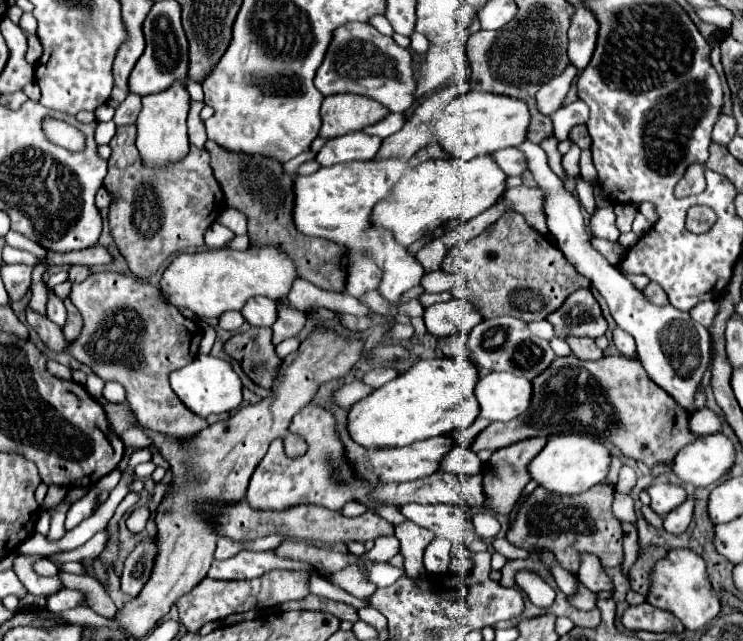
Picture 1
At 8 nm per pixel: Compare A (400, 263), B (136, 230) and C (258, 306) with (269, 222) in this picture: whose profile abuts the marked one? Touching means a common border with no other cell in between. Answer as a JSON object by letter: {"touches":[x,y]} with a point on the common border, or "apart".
{"A":{"touches":[299,230]},"B":{"touches":[214,175]},"C":"apart"}

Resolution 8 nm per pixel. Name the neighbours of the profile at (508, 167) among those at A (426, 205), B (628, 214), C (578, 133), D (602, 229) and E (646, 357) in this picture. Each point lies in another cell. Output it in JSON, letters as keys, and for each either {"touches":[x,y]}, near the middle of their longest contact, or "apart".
{"A":{"touches":[498,165]},"B":"apart","C":"apart","D":"apart","E":{"touches":[524,156]}}

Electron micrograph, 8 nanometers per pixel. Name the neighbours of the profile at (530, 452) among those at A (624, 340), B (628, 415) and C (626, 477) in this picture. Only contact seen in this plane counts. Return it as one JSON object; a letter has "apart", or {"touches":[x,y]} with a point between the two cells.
{"A":"apart","B":{"touches":[520,441]},"C":"apart"}

